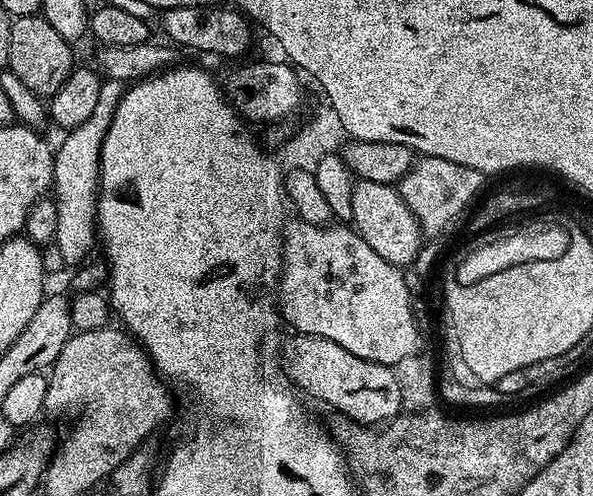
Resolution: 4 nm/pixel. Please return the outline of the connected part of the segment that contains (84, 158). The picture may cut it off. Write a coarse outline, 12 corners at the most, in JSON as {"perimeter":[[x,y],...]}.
{"perimeter":[[113,78],[55,153],[54,242],[73,266],[98,240],[101,146],[125,89]]}

